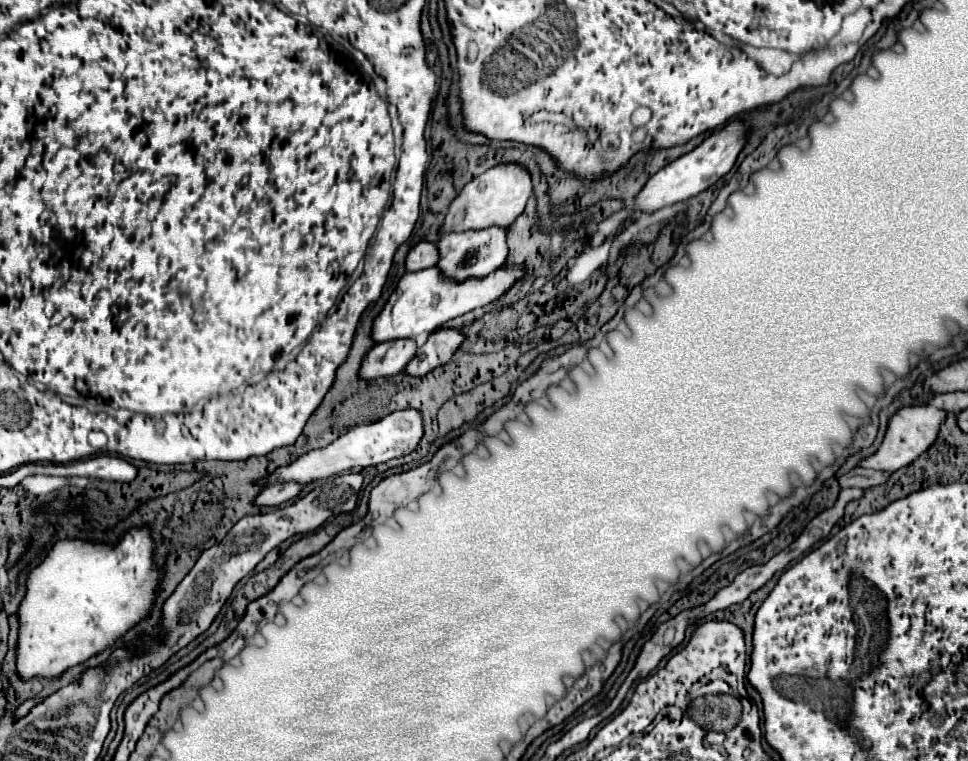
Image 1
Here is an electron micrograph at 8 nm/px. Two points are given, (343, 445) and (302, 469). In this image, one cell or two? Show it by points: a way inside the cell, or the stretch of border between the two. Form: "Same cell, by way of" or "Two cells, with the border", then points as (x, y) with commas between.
Same cell, by way of (322, 460)

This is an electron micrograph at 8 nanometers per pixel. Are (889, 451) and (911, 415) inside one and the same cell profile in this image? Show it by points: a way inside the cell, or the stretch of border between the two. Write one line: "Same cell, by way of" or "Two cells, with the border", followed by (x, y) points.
Same cell, by way of (894, 441)

